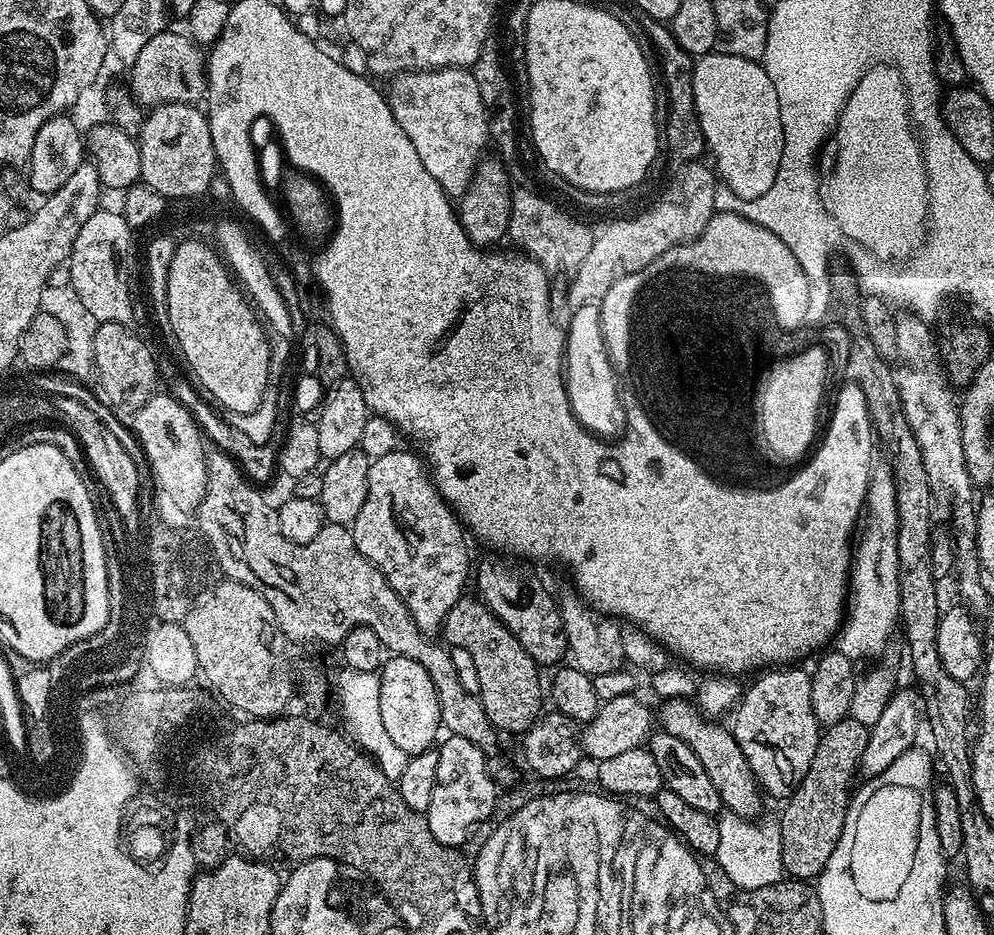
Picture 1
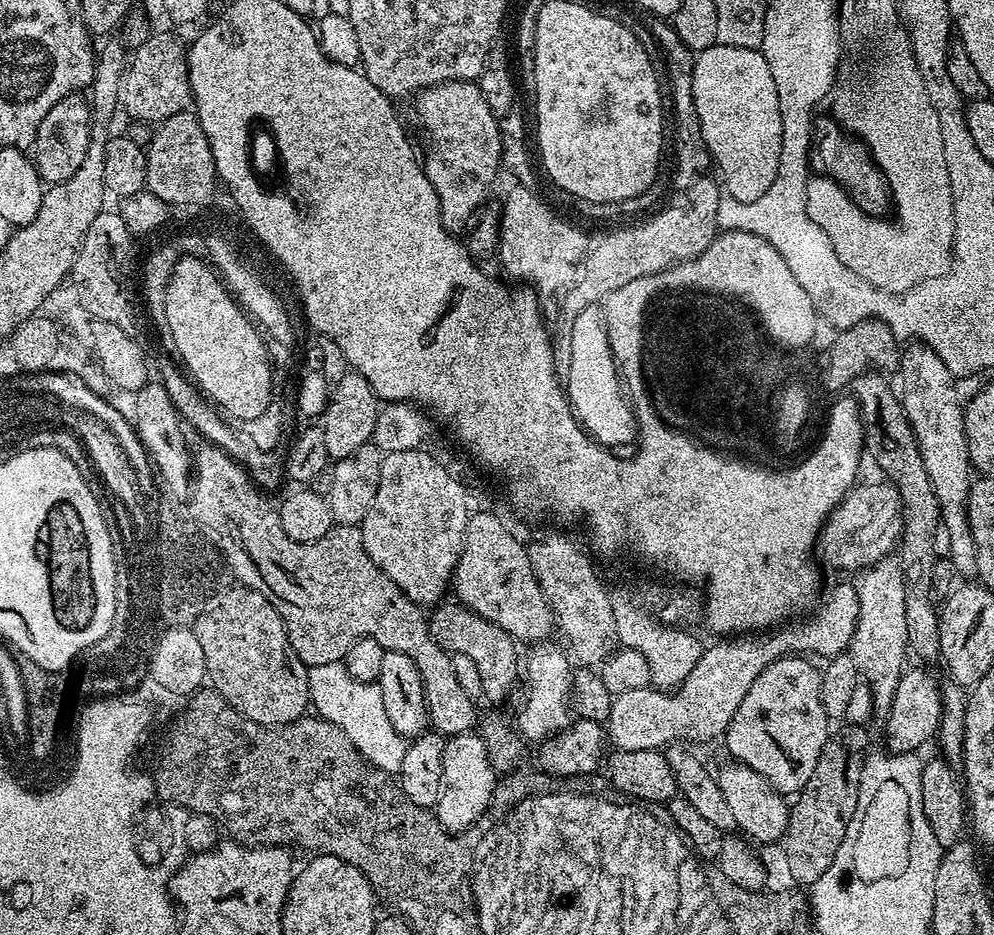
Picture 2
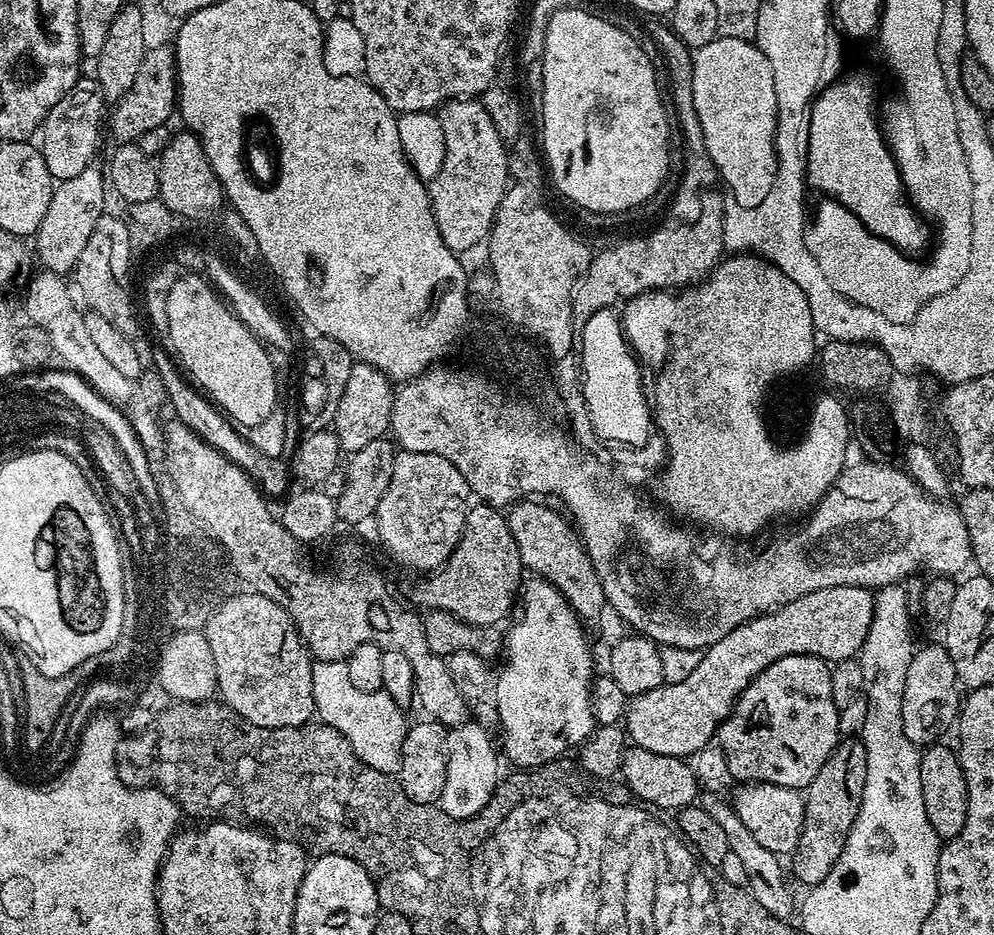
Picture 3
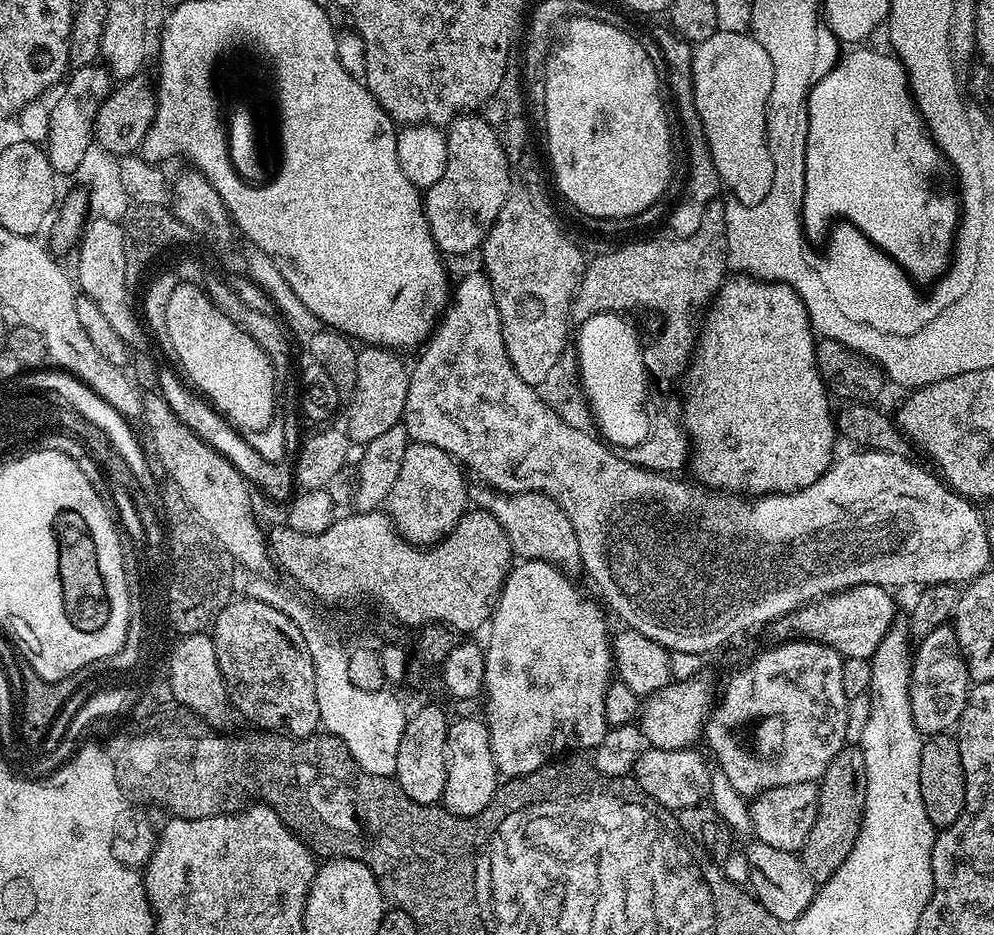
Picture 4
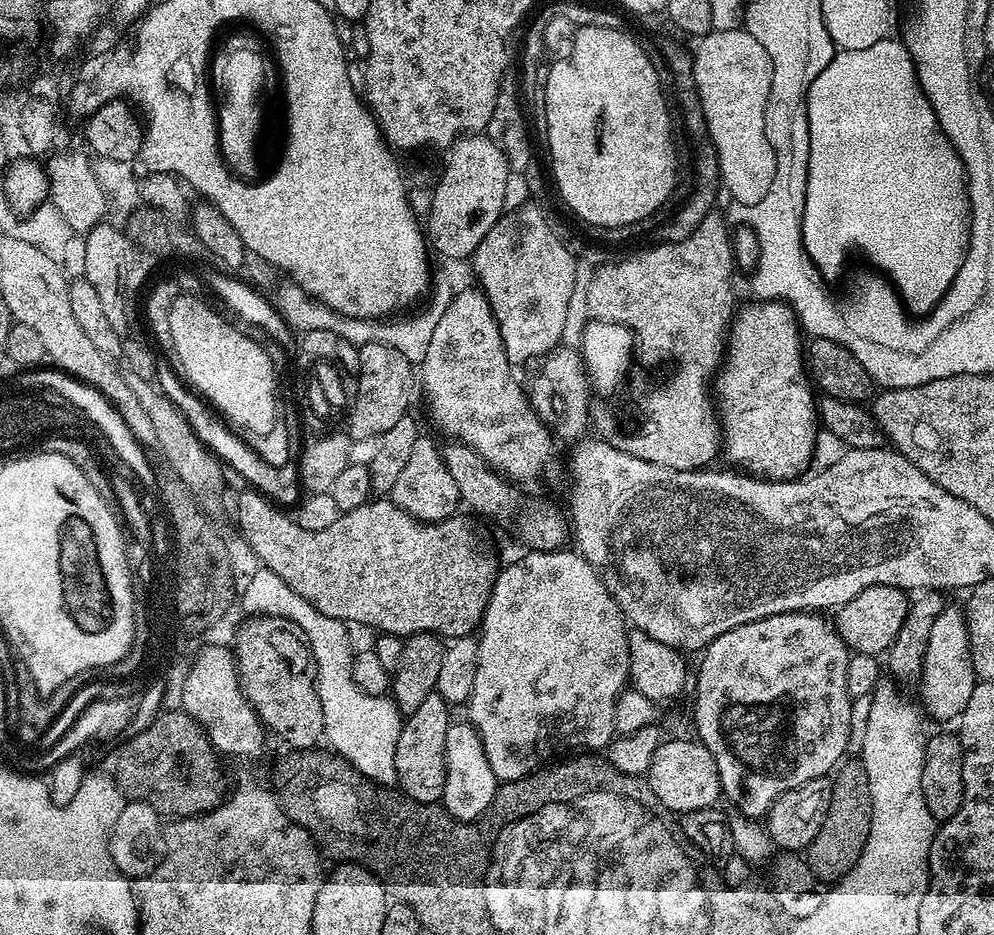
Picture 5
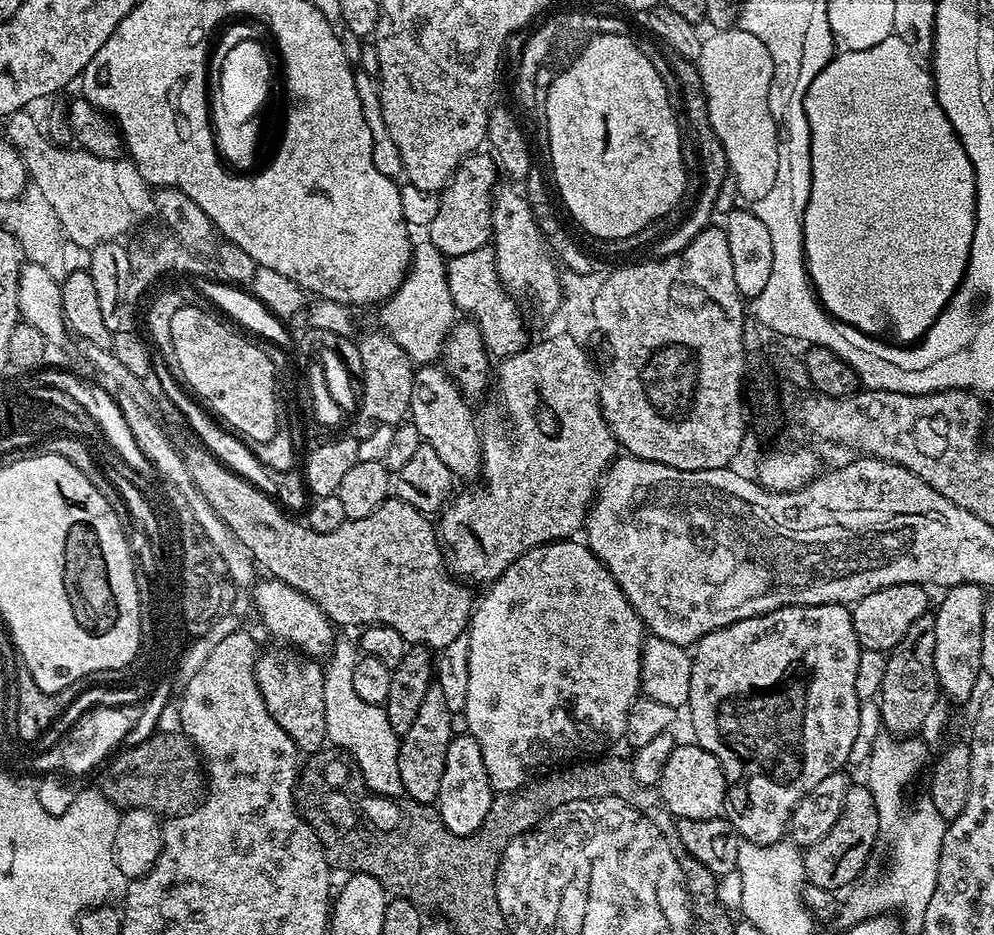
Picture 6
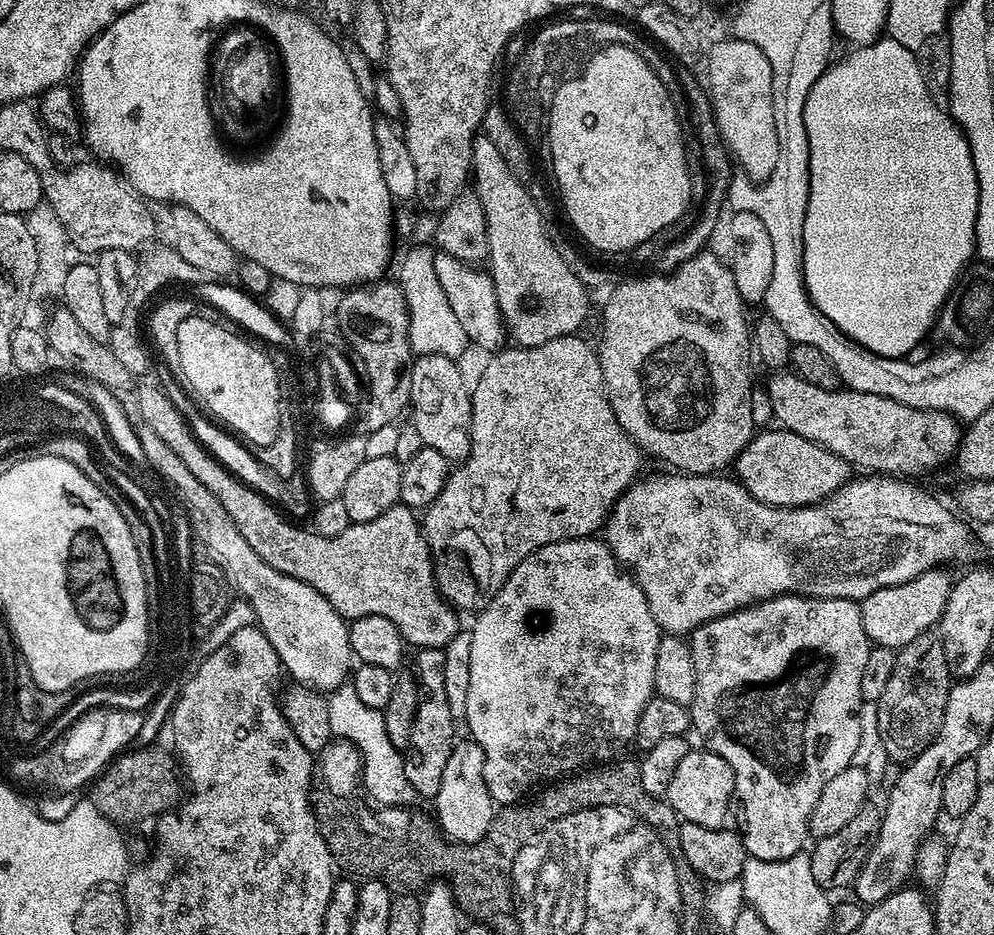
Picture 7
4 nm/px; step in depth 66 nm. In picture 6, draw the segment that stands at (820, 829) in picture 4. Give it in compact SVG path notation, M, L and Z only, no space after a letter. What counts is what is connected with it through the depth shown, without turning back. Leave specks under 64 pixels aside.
M853 783L842 802L838 822L830 826L830 834L826 834L826 838L822 838L813 848L803 853L807 883L833 894L839 893L839 888L847 889L855 885L863 877L860 875L876 848L876 840L878 844L880 839L878 806L874 802L874 794L870 794L867 783Z

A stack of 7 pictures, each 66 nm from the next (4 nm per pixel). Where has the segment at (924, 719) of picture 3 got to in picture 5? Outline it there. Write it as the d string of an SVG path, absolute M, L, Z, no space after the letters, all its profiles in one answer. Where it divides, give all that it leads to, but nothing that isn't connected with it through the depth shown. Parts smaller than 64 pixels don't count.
M946 606L934 622L930 643L926 646L926 658L918 681L923 711L936 720L955 721L966 710L970 694L974 694L978 677L972 661L972 647L968 637L968 622L963 611Z

